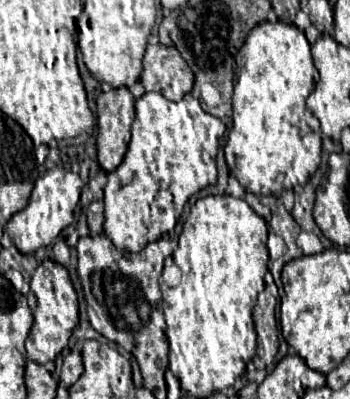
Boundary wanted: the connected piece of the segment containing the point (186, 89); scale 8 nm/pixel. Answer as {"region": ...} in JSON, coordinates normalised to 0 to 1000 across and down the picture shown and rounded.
{"region":[[[440,113],[417,123],[400,203],[417,228],[451,228],[506,256],[549,228],[554,188],[497,118]]]}

